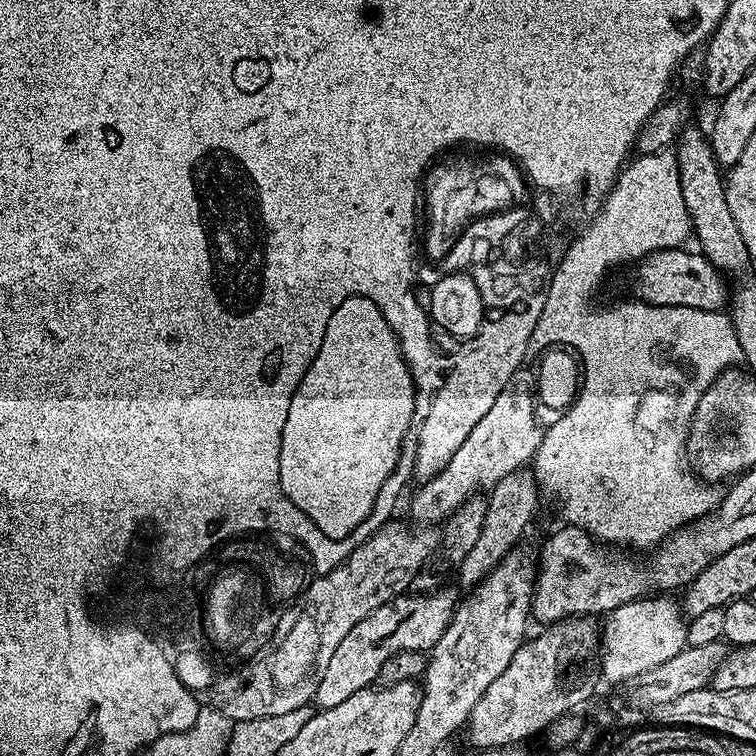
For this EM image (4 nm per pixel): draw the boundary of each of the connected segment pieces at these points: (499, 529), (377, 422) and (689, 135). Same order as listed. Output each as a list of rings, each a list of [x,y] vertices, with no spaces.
[[[521,470],[506,474],[487,493],[486,518],[482,522],[482,534],[478,542],[470,549],[470,554],[461,562],[458,577],[467,586],[475,586],[485,580],[506,558],[506,554],[521,543],[520,538],[528,528],[532,515],[536,512],[536,492],[538,485],[531,471]]]
[[[351,296],[330,314],[322,346],[310,362],[286,413],[286,426],[282,426],[282,446],[278,458],[280,485],[290,498],[296,500],[313,520],[331,536],[341,536],[351,531],[373,509],[378,490],[392,473],[396,445],[403,435],[411,411],[412,391],[417,385],[412,381],[396,339],[396,332],[383,317],[382,310],[370,298]]]
[[[685,127],[674,145],[674,151],[678,162],[678,182],[682,186],[682,202],[686,202],[686,214],[688,221],[692,223],[691,235],[694,240],[696,236],[697,242],[700,243],[697,244],[699,251],[703,252],[704,257],[725,277],[742,275],[750,263],[748,247],[746,242],[742,242],[742,230],[738,230],[738,226],[734,223],[734,214],[730,214],[730,206],[726,202],[726,194],[724,193],[726,180],[712,153],[709,137],[705,133],[703,136],[696,128]]]

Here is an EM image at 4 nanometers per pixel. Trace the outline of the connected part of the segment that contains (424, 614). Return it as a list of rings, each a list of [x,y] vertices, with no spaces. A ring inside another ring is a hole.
[[[448,587],[433,591],[433,596],[396,596],[389,604],[378,606],[378,610],[362,618],[362,622],[358,622],[358,626],[354,626],[354,630],[342,638],[338,650],[334,650],[334,658],[330,658],[330,666],[326,666],[322,682],[318,682],[315,707],[339,706],[346,702],[346,698],[350,698],[350,694],[358,694],[358,690],[373,687],[383,664],[400,652],[431,652],[456,613],[458,595]]]

